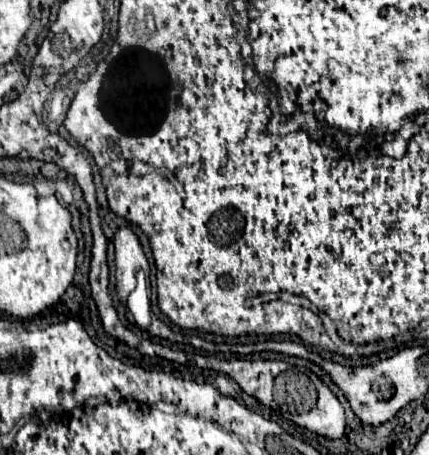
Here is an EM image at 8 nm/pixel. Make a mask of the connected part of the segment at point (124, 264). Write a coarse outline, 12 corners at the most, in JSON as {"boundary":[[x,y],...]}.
{"boundary":[[130,227],[114,235],[116,291],[126,301],[134,269],[148,271],[146,255]]}

